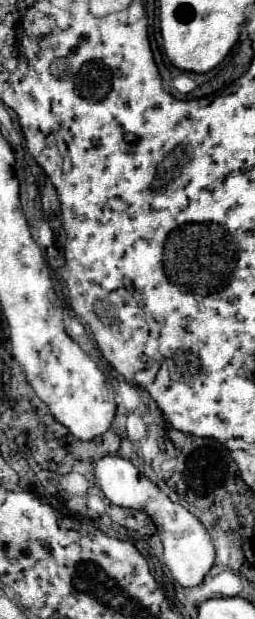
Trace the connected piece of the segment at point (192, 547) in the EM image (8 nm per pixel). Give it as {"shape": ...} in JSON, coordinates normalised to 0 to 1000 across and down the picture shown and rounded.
{"shape":[[[392,738],[369,748],[369,767],[376,780],[400,790],[408,803],[463,819],[518,819],[580,829],[596,842],[612,845],[635,880],[643,880],[643,910],[675,922],[682,935],[714,948],[769,948],[792,942],[824,916],[839,913],[839,880],[824,861],[800,855],[800,848],[714,816],[675,813],[651,796],[635,796],[588,774],[549,767],[549,761],[518,751],[518,745],[478,738]]]}

